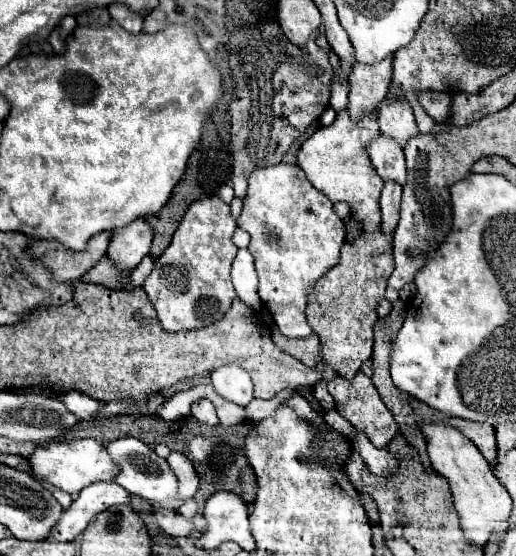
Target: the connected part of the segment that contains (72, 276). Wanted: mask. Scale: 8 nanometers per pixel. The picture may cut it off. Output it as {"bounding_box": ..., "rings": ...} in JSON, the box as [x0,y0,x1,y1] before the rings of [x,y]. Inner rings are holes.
{"bounding_box":[26,233,110,283],"rings":[[[110,233],[94,235],[84,251],[68,251],[56,241],[32,241],[26,249],[36,261],[50,269],[54,281],[58,283],[74,283],[78,281],[88,269],[92,269],[98,259],[106,253],[110,243]]]}

